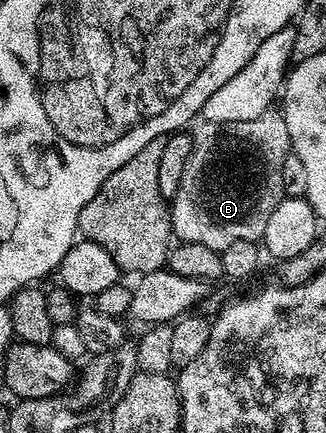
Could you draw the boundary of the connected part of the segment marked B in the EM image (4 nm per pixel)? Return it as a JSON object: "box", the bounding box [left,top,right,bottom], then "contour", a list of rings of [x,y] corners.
{"box":[171,110,291,252],"contour":[[[270,110],[253,121],[221,121],[202,123],[202,128],[198,132],[192,133],[193,145],[191,146],[190,156],[186,158],[186,168],[183,170],[182,181],[179,182],[178,192],[171,199],[171,219],[173,222],[173,235],[180,243],[199,242],[199,246],[211,246],[215,251],[220,252],[227,246],[231,246],[231,242],[257,242],[261,240],[263,230],[267,230],[267,218],[271,218],[271,213],[275,210],[275,206],[279,206],[279,202],[285,196],[283,190],[283,158],[291,155],[289,143],[291,142],[291,134],[287,134],[287,122],[283,118],[280,110]]]}

